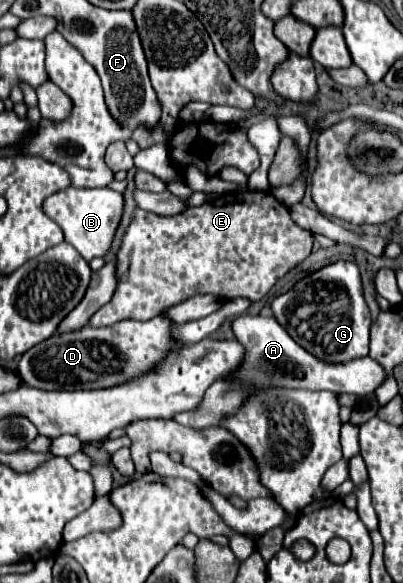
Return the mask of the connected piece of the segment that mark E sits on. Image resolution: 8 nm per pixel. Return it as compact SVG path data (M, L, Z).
M231 192L209 200L209 204L195 206L177 216L157 216L137 210L135 220L127 228L121 250L117 254L117 288L113 298L91 316L91 326L111 326L119 320L149 320L161 316L167 308L173 308L191 296L213 294L221 300L235 296L247 296L249 300L261 300L271 286L293 266L303 262L313 248L309 230L299 228L287 208L277 202L269 192Z

